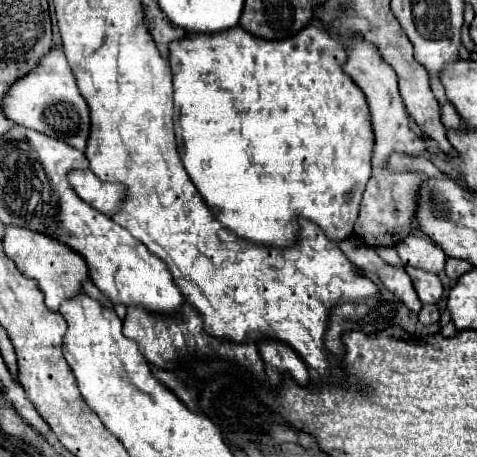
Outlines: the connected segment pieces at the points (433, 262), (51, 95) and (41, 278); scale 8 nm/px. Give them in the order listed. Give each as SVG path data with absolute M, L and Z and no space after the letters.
M410 234L396 246L396 250L398 250L402 264L406 266L422 268L432 274L440 274L444 270L444 264L446 264L444 250L424 236Z
M52 48L52 54L42 58L26 78L20 78L18 84L10 88L10 94L6 94L6 116L18 126L58 138L80 152L86 150L90 138L90 108L78 90L74 72L62 50Z
M4 226L2 244L4 244L4 252L10 256L10 260L16 262L18 270L26 278L32 278L38 282L40 290L46 296L46 306L50 312L58 312L64 300L72 300L80 296L82 284L90 280L86 260L78 252L74 252L72 248L68 248L66 244L58 242L48 234L20 228L20 226Z

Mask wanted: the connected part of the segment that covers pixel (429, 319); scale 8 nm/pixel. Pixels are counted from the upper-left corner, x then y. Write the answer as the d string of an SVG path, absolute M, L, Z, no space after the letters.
M422 306L422 310L420 310L420 314L418 314L418 320L422 322L422 324L434 324L434 322L438 322L438 318L440 318L440 314L438 314L438 308L436 306Z

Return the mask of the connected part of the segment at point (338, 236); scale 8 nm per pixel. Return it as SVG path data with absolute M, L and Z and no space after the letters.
M314 24L306 26L298 38L286 38L286 42L258 42L258 37L238 25L230 30L230 34L216 34L216 38L198 38L188 34L170 44L170 68L174 76L174 130L182 164L214 218L238 238L250 240L256 246L290 248L298 242L298 218L318 224L332 242L342 242L354 234L362 192L370 178L374 134L370 134L370 112L366 110L364 94L358 86L354 86L354 82L350 82L350 76L342 72L342 62L346 62L344 44Z

